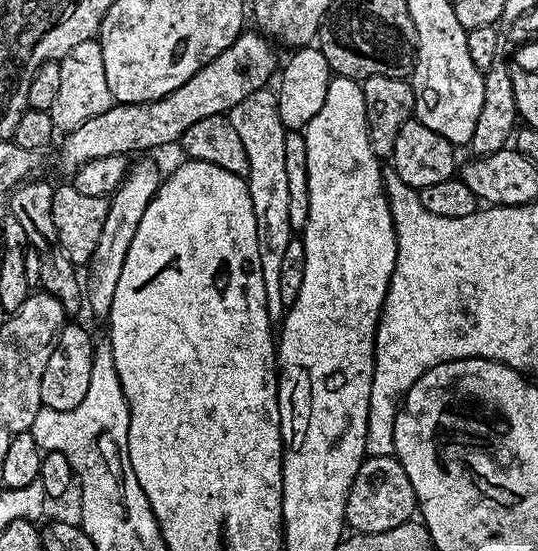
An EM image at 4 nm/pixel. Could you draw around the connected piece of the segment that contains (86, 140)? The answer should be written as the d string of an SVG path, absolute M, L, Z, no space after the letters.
M245 30L235 39L233 46L229 46L229 50L221 50L221 54L217 54L213 62L201 66L189 82L177 86L177 90L165 94L160 100L140 104L112 103L105 114L97 114L97 118L89 118L89 122L81 122L77 130L66 133L59 148L60 166L67 174L73 174L85 166L85 162L93 162L93 158L127 156L131 152L143 154L148 151L146 148L174 145L179 136L193 126L193 122L230 113L237 102L268 87L281 64L281 60L275 57L275 51L276 45L266 36L255 30Z

